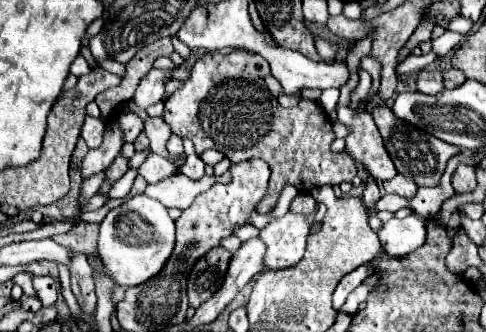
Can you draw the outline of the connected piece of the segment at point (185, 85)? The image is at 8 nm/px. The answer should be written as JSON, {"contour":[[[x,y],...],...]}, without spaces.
{"contour":[[[234,50],[226,56],[214,52],[204,54],[198,58],[190,70],[190,78],[182,82],[182,88],[170,94],[164,102],[164,120],[170,124],[172,132],[180,138],[190,138],[196,146],[196,154],[202,154],[208,148],[214,148],[222,152],[232,164],[260,158],[270,166],[270,186],[264,200],[258,202],[256,210],[260,214],[272,212],[272,208],[278,202],[280,192],[284,186],[294,186],[302,194],[310,194],[312,188],[320,186],[338,186],[342,182],[352,182],[356,176],[356,164],[352,160],[346,160],[346,156],[332,154],[330,144],[334,140],[332,124],[326,116],[326,112],[314,102],[314,100],[300,100],[298,106],[282,108],[278,100],[268,92],[264,84],[264,76],[270,74],[266,60],[254,60],[252,54],[244,50]]]}

